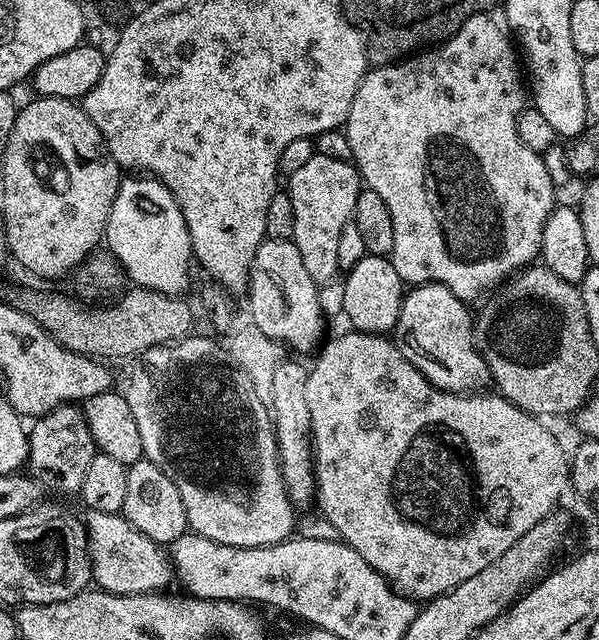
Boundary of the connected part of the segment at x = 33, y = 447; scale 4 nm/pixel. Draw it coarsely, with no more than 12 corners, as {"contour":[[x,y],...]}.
{"contour":[[63,405],[33,420],[28,474],[81,492],[96,454],[85,414]]}

